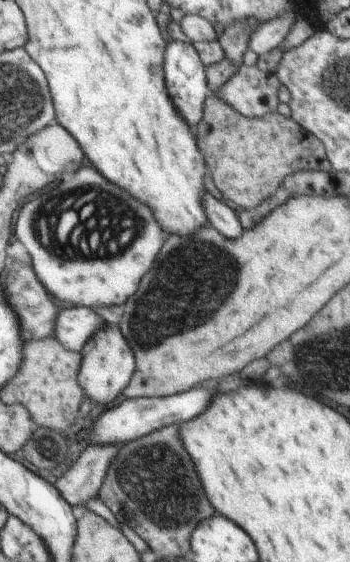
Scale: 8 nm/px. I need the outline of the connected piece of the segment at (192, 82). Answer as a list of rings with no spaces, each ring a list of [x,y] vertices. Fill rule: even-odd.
[[[171,40],[164,50],[165,60],[165,86],[169,90],[169,96],[173,98],[173,104],[177,106],[177,112],[189,126],[197,126],[202,121],[204,114],[204,102],[209,95],[215,94],[206,81],[205,65],[201,62],[198,52],[192,43]]]

